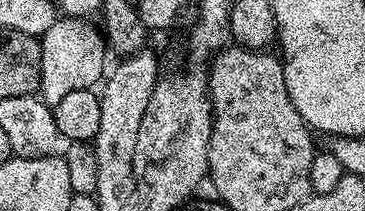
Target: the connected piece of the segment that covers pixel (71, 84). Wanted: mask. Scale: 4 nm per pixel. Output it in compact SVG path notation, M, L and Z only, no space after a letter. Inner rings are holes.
M65 16L63 19L55 20L54 25L48 27L48 31L42 34L40 40L42 54L38 88L42 100L47 105L53 107L56 103L60 103L60 99L64 99L64 95L69 95L72 91L94 89L103 80L104 70L107 68L108 45L99 30L97 33L81 20Z

